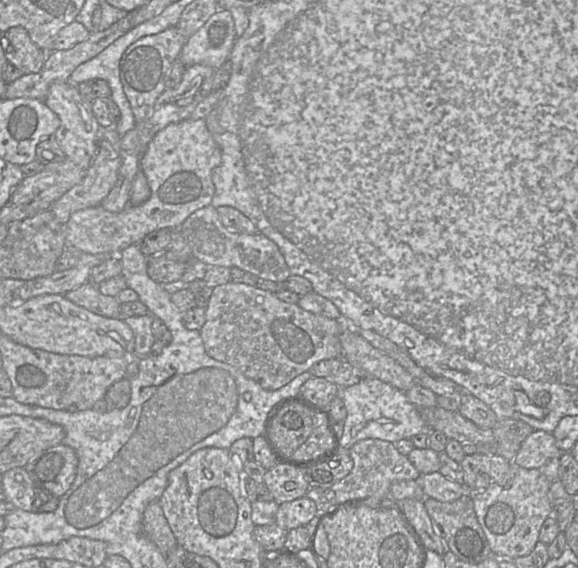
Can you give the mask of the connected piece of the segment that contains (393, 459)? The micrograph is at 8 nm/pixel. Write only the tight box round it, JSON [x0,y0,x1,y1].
[331,438,421,508]

